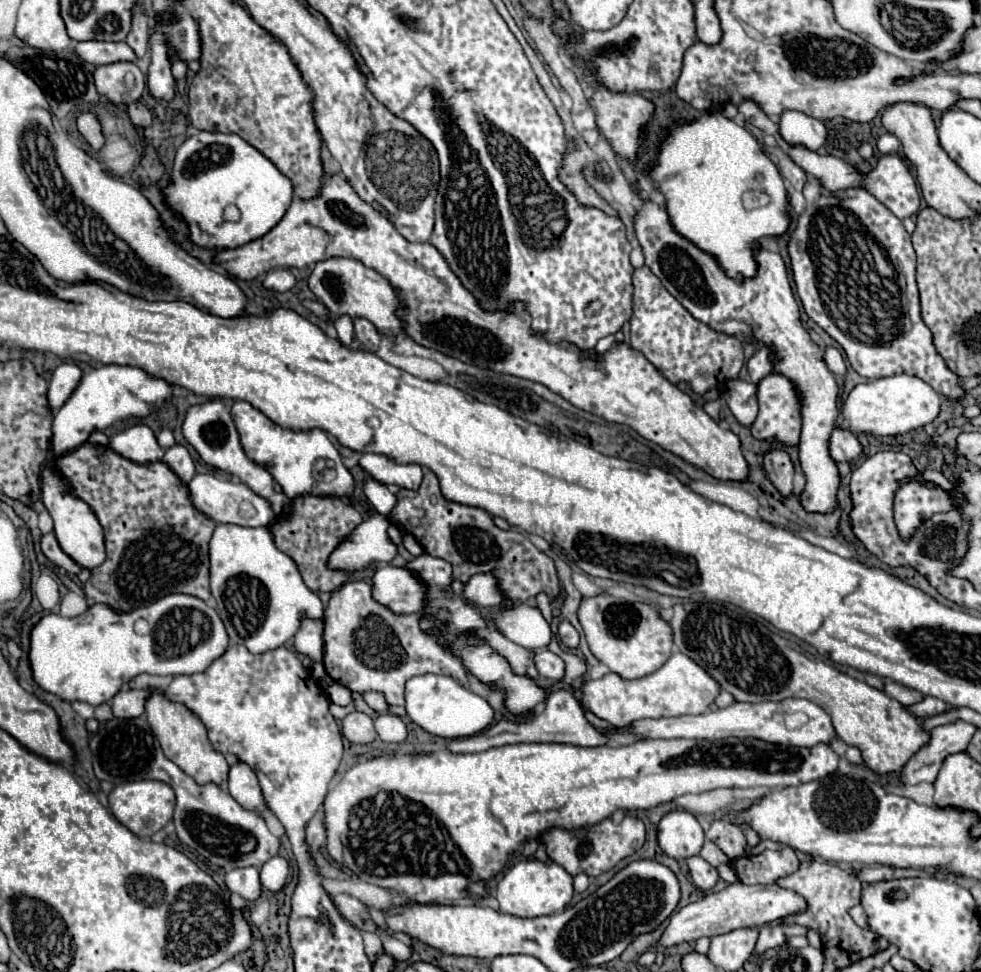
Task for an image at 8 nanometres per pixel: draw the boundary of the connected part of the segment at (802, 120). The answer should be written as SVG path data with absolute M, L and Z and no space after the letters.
M783 112L779 132L789 144L803 144L811 150L819 150L829 140L829 128L821 120L801 112Z

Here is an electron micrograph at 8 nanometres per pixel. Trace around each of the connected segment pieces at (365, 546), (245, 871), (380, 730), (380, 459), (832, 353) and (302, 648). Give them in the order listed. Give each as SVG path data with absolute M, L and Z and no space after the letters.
M373 512L363 524L357 526L357 532L349 540L341 542L333 556L329 558L329 568L341 568L347 572L361 570L375 560L389 562L395 558L397 548L387 536L387 518Z
M237 868L225 874L225 884L229 892L239 894L245 902L255 902L261 896L261 880L257 868Z
M379 714L375 718L375 730L383 742L403 742L407 738L405 724L393 714Z
M363 454L359 466L365 470L365 474L385 486L417 490L423 480L419 464L399 464L385 454Z
M825 348L825 362L827 362L827 366L829 366L831 372L835 372L839 376L847 374L847 368L845 368L845 362L843 362L843 356L839 354L839 350Z
M303 620L299 632L295 634L295 650L309 656L311 660L323 658L323 622L321 620Z

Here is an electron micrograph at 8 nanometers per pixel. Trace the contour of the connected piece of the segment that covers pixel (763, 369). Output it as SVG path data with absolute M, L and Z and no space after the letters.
M759 348L753 358L747 362L747 370L749 370L749 378L753 384L759 384L761 378L765 378L767 374L771 374L773 366L771 366L771 350L769 348Z

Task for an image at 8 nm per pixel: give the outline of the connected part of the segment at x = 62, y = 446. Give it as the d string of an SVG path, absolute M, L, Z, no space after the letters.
M97 366L91 372L83 374L81 382L69 396L69 400L61 406L53 420L53 452L55 456L63 456L73 448L81 446L87 438L96 440L97 430L109 428L115 420L123 420L129 416L147 416L157 410L165 398L171 396L171 386L165 380L147 376L141 368L133 366Z

